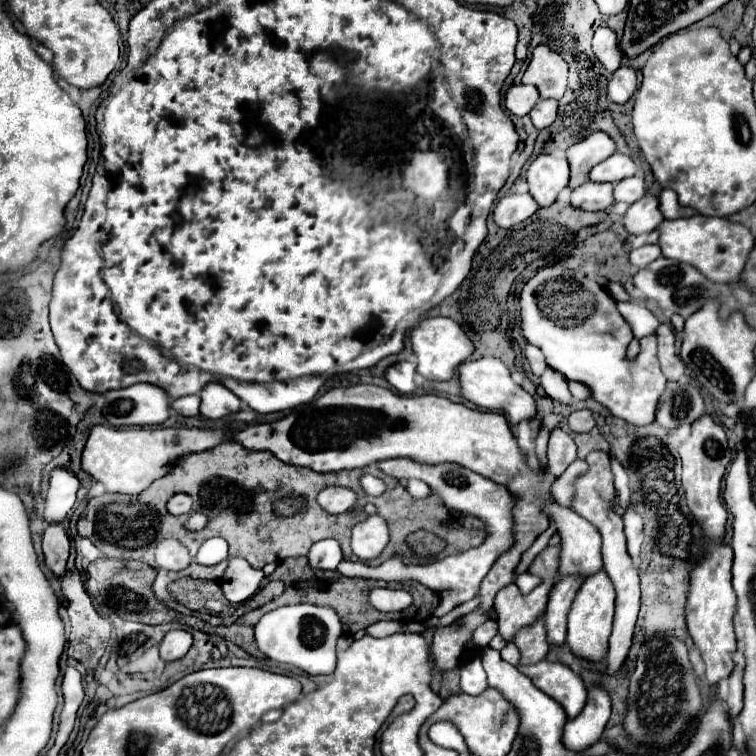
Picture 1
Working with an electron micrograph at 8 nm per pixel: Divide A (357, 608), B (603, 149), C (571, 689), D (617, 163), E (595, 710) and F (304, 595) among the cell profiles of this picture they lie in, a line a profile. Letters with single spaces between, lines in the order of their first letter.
A F
B
C
D
E

